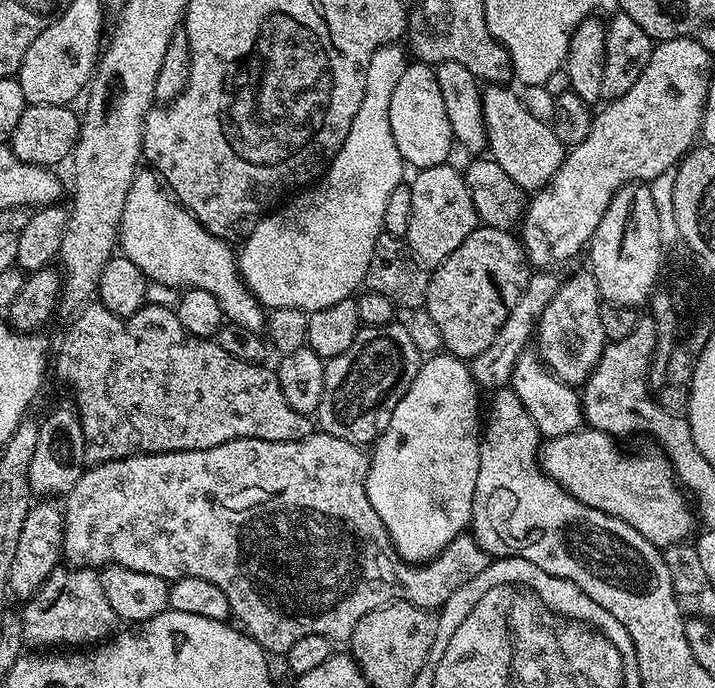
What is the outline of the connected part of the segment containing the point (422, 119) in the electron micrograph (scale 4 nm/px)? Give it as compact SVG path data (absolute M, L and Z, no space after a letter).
M419 62L409 63L406 74L402 74L394 95L390 97L390 130L394 134L394 143L398 146L398 154L402 154L405 165L419 170L438 166L449 159L454 141L450 130L450 118L446 118L446 102L442 102L442 93L438 90L438 78L429 65Z

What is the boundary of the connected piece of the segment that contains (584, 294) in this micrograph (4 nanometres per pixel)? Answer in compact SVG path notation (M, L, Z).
M584 270L561 283L550 306L546 306L542 314L540 327L534 338L537 345L540 343L538 355L548 371L562 383L583 386L602 358L606 341L602 330L601 303L598 282L592 277L591 271Z

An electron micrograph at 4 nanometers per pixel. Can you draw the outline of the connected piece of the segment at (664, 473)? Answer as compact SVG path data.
M591 426L549 439L542 448L544 473L557 480L578 502L622 518L622 522L634 526L642 538L661 550L691 537L698 520L668 457L660 450L623 452L616 444L619 443L613 437Z

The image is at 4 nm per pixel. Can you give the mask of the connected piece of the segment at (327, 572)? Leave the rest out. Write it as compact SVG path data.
M319 430L313 431L311 436L295 440L294 442L266 442L265 440L231 440L222 446L214 446L206 450L190 450L189 452L145 452L142 456L127 456L121 460L111 460L105 464L91 465L87 470L84 470L77 480L77 484L73 486L63 497L62 511L64 514L64 551L63 559L74 568L95 568L97 570L106 568L110 564L117 564L123 568L129 568L135 572L142 574L154 574L158 578L166 581L177 580L178 578L206 578L206 582L210 582L214 586L218 586L218 590L222 590L222 594L226 594L226 598L232 607L232 616L238 621L239 627L247 632L253 640L259 642L263 646L265 652L269 654L287 654L290 646L294 646L294 642L298 642L298 638L306 638L307 636L324 636L326 639L333 642L351 641L352 631L354 626L358 626L358 622L362 622L362 618L366 618L366 614L370 614L370 610L378 610L382 606L392 604L396 600L405 600L419 608L429 610L439 610L444 607L445 602L450 598L450 594L454 594L454 590L462 590L462 586L466 586L466 582L470 582L470 578L478 578L478 574L482 574L482 570L486 570L490 563L490 557L486 550L482 550L482 546L478 546L478 542L471 534L462 534L458 538L454 538L454 542L450 542L448 548L441 550L433 560L425 560L423 564L409 564L407 560L403 560L397 552L392 539L388 536L386 526L382 526L382 520L378 518L378 514L374 514L374 506L370 506L370 498L366 498L366 474L368 473L369 457L366 455L365 449L358 444L351 444L342 438L334 438L334 434L322 432Z

